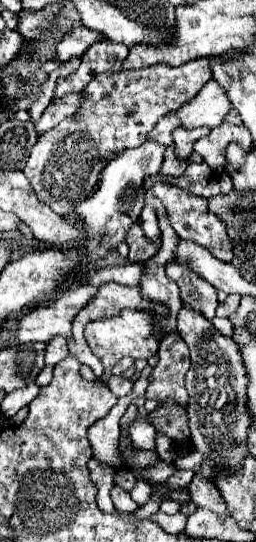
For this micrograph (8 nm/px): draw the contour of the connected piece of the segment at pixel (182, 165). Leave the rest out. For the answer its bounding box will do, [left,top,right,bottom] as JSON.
[161,145,189,177]

